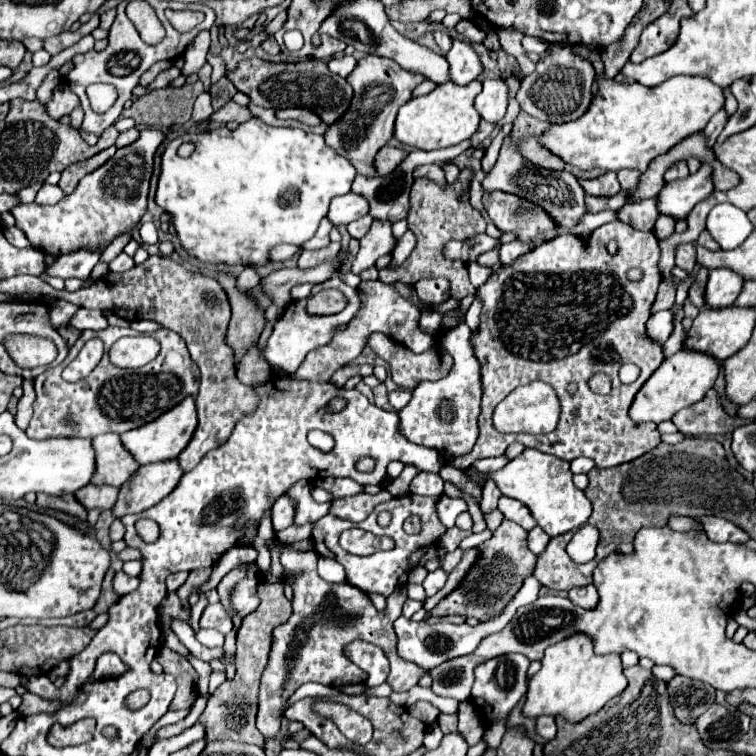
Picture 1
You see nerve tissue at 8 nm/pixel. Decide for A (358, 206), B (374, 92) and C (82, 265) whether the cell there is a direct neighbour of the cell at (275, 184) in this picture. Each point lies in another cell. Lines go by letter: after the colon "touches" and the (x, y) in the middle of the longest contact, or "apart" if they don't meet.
A: touches (332, 199)
B: touches (340, 154)
C: apart

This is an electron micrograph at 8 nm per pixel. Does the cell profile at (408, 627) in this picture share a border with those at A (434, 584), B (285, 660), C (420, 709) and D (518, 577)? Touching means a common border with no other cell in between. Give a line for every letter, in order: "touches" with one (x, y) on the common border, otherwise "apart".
A: apart
B: touches (396, 647)
C: apart
D: touches (510, 601)

